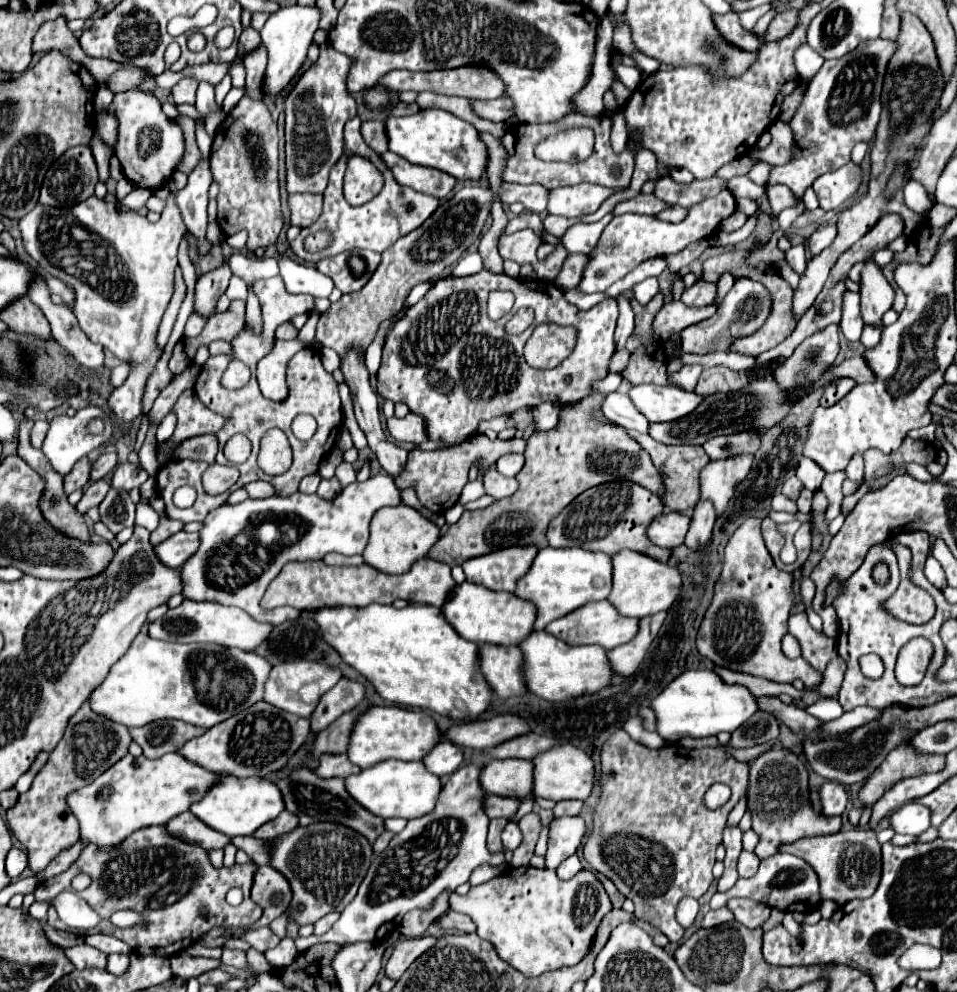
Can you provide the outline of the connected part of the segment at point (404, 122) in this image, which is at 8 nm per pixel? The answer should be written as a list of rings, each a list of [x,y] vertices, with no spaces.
[[[423,109],[409,117],[389,117],[387,133],[389,149],[409,163],[445,171],[459,181],[479,181],[487,169],[487,145],[481,141],[477,129],[445,109]]]

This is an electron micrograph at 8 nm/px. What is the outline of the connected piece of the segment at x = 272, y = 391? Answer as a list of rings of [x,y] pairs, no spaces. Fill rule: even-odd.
[[[277,341],[270,353],[267,353],[257,363],[257,381],[261,387],[261,393],[267,399],[283,401],[287,397],[287,385],[285,385],[285,367],[289,359],[305,345],[299,341]]]

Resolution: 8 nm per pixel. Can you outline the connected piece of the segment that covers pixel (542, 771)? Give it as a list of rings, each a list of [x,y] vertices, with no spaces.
[[[565,743],[557,745],[533,759],[535,765],[535,787],[533,793],[537,797],[553,799],[553,801],[567,801],[567,799],[579,799],[587,801],[593,785],[595,785],[595,763],[593,759],[579,747]]]

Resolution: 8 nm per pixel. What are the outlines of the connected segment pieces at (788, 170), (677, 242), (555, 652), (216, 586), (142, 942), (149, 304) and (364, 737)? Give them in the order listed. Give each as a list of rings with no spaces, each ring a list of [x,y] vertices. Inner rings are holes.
[[[871,39],[861,43],[845,57],[827,61],[817,77],[807,85],[803,103],[791,121],[795,139],[795,161],[773,167],[767,183],[787,185],[797,199],[813,181],[851,161],[851,149],[857,141],[871,141],[881,115],[881,89],[889,59],[897,51],[897,41]]]
[[[725,189],[717,197],[703,199],[701,203],[689,207],[689,213],[681,223],[667,223],[667,221],[661,221],[657,217],[635,215],[635,213],[613,217],[601,235],[597,251],[593,251],[593,255],[589,255],[589,265],[585,269],[585,275],[583,275],[579,289],[583,293],[607,291],[615,281],[623,279],[641,261],[647,261],[653,257],[663,257],[669,253],[677,253],[693,241],[713,237],[715,231],[719,229],[721,221],[733,213],[735,213],[735,197]],[[609,247],[617,247],[617,251],[607,251]],[[597,273],[601,273],[601,275],[597,275]]]
[[[535,631],[521,643],[521,651],[525,655],[523,679],[529,693],[547,699],[547,701],[567,701],[581,695],[593,695],[605,687],[609,687],[613,679],[613,667],[603,647],[569,647],[561,643],[561,639],[553,639],[547,631]]]
[[[379,473],[377,477],[371,477],[363,483],[355,481],[335,497],[335,499],[319,499],[317,495],[305,495],[301,491],[287,495],[287,497],[267,497],[267,499],[247,499],[237,505],[223,505],[213,509],[213,513],[207,515],[205,527],[201,529],[201,547],[199,551],[183,563],[183,581],[185,591],[183,597],[193,601],[217,601],[221,605],[233,605],[243,611],[247,611],[253,619],[263,623],[279,625],[289,619],[297,619],[301,612],[289,606],[280,609],[261,609],[259,601],[263,597],[263,591],[267,583],[281,571],[281,567],[289,561],[315,561],[323,559],[327,553],[341,553],[341,555],[361,555],[367,539],[369,539],[369,523],[375,511],[387,505],[399,505],[399,489],[395,485],[395,479],[387,473]],[[245,535],[249,541],[245,545],[237,545],[237,537]],[[259,545],[265,547],[271,553],[271,561],[267,567],[259,567]]]
[[[145,827],[141,831],[135,831],[133,835],[129,835],[129,839],[125,839],[125,843],[121,843],[121,847],[111,847],[109,851],[97,851],[97,847],[85,847],[79,855],[79,859],[61,875],[51,877],[43,883],[39,883],[37,891],[35,891],[35,899],[37,901],[51,901],[55,899],[59,893],[63,891],[73,891],[71,889],[71,879],[77,875],[77,871],[89,873],[93,877],[93,883],[85,889],[79,891],[77,895],[81,899],[85,899],[93,911],[99,913],[101,917],[101,925],[97,925],[97,933],[109,933],[115,935],[117,939],[125,941],[133,951],[141,953],[141,955],[159,955],[159,957],[171,957],[173,953],[179,953],[183,949],[187,949],[189,945],[197,943],[205,933],[209,933],[215,927],[251,927],[255,921],[259,921],[259,917],[263,915],[263,909],[259,905],[253,905],[249,899],[249,891],[253,885],[253,877],[257,871],[255,863],[245,863],[245,865],[231,865],[231,867],[213,867],[209,861],[209,853],[193,843],[187,843],[179,837],[173,837],[167,833],[165,827]],[[239,887],[243,889],[243,903],[239,907],[231,907],[225,901],[225,895],[229,889]],[[119,909],[135,909],[139,913],[145,915],[147,919],[147,929],[117,929],[115,925],[111,925],[109,917],[119,911]],[[207,909],[207,915],[201,915],[201,911]]]
[[[89,197],[87,201],[67,209],[37,205],[29,215],[21,219],[19,229],[27,253],[39,263],[39,267],[75,289],[77,297],[75,297],[73,311],[85,335],[93,343],[101,343],[117,359],[127,361],[131,365],[131,373],[125,379],[125,383],[117,387],[109,397],[109,407],[117,417],[119,425],[121,427],[129,425],[133,419],[137,419],[143,413],[145,383],[163,355],[163,349],[157,345],[157,329],[167,309],[167,303],[173,295],[173,273],[178,265],[179,241],[185,231],[177,205],[169,197],[167,207],[161,213],[161,219],[157,223],[149,223],[137,211],[131,209],[119,211],[117,207],[113,207],[113,203],[101,201],[97,197]]]
[[[369,707],[363,717],[357,719],[351,745],[349,745],[349,761],[363,769],[373,767],[385,759],[401,759],[401,761],[421,761],[437,743],[441,743],[441,731],[437,723],[423,711],[411,711],[403,707]]]

